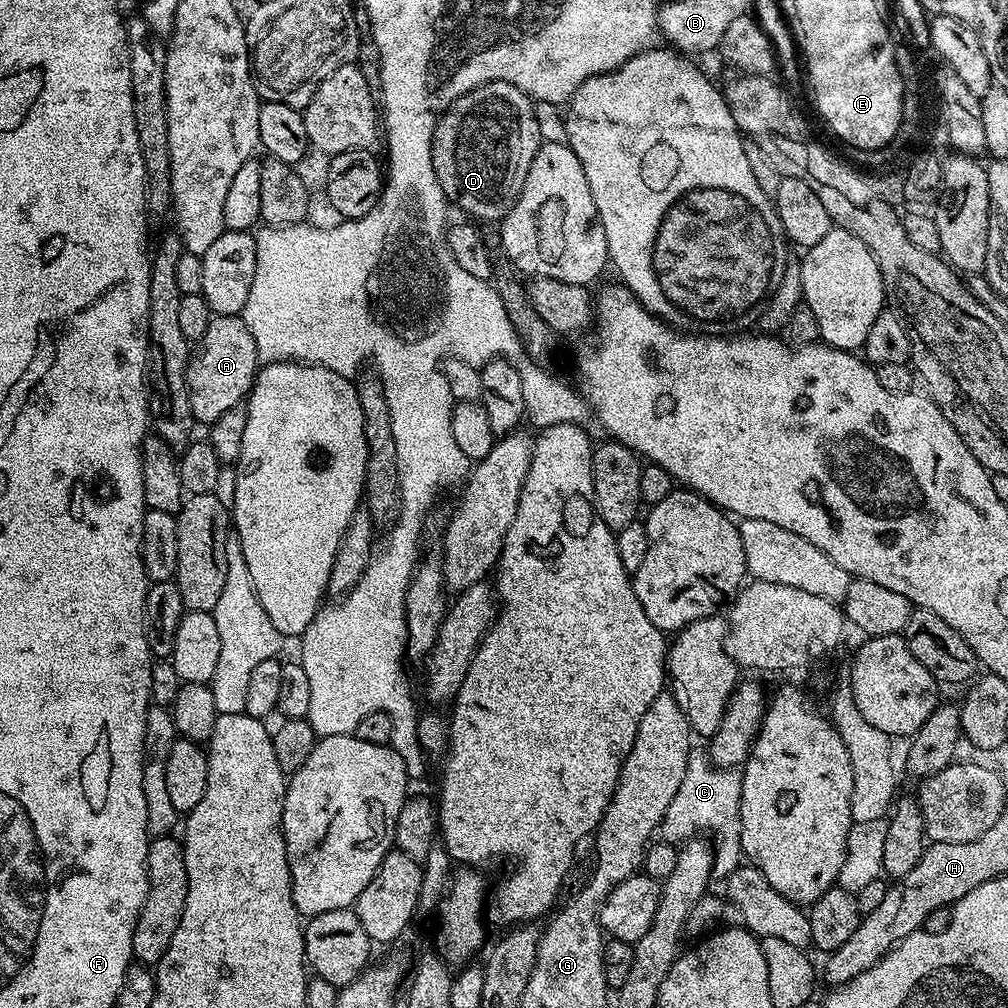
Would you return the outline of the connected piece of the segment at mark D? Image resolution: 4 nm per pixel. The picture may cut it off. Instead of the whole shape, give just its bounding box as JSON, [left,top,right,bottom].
[432,80,542,222]

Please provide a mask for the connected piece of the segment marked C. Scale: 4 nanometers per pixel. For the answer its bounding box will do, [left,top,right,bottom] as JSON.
[658,747,744,880]

